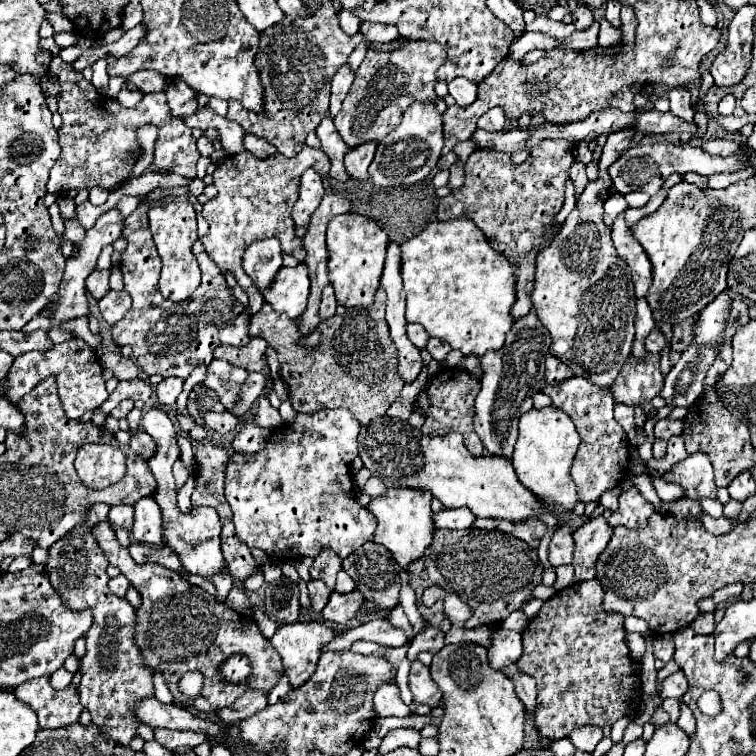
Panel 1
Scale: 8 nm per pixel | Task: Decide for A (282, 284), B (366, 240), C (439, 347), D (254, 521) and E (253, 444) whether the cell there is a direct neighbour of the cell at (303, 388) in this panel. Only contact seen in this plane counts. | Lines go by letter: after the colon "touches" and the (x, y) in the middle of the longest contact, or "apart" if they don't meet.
A: touches (273, 308)
B: touches (367, 306)
C: apart
D: touches (330, 408)
E: apart

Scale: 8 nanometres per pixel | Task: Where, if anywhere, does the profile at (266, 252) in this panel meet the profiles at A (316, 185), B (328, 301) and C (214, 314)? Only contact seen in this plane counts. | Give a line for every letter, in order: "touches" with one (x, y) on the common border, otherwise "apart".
A: apart
B: apart
C: apart

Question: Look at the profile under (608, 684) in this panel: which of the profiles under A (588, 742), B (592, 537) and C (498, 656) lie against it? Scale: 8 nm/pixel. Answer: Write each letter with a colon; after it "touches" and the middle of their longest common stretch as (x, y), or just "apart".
A: touches (583, 726)
B: touches (585, 580)
C: touches (522, 647)

